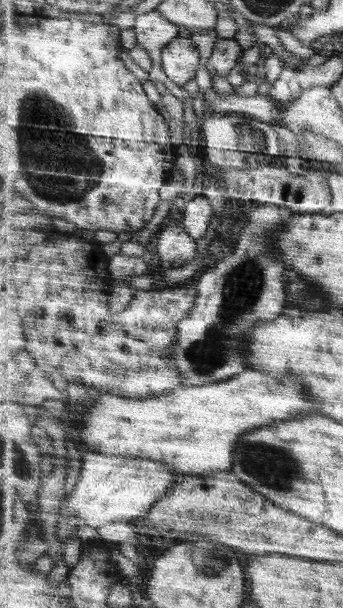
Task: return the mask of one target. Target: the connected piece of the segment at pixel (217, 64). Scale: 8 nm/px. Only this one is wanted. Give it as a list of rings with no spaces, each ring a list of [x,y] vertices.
[[[219,39],[207,63],[208,72],[212,77],[227,76],[243,56],[245,50],[237,39]]]

